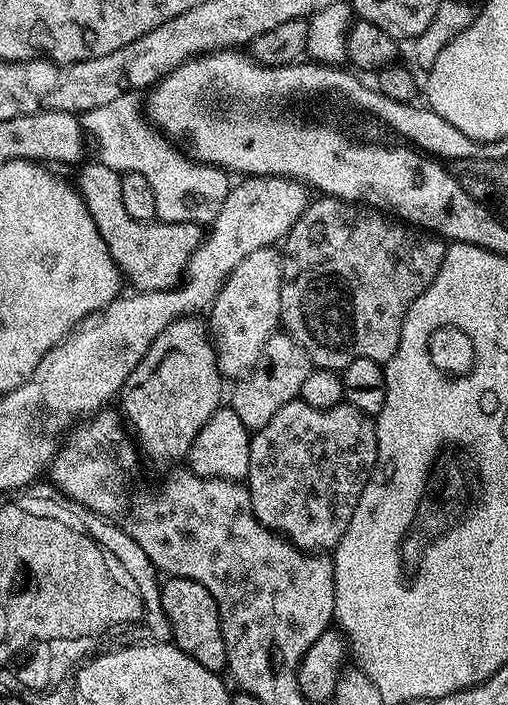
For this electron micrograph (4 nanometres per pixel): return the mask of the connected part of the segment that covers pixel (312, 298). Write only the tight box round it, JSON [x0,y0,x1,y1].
[280,195,446,370]

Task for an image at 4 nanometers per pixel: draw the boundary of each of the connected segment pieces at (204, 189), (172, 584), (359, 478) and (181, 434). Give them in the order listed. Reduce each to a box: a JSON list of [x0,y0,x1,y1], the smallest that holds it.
[[83,93,230,225],[160,576,228,674],[246,398,376,554],[118,316,222,464]]

